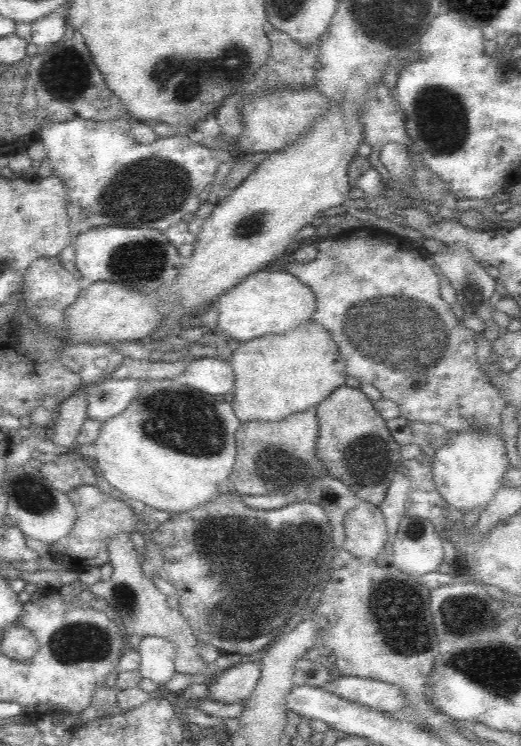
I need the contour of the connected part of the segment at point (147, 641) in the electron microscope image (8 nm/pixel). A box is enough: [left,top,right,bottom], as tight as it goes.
[138,636,176,685]

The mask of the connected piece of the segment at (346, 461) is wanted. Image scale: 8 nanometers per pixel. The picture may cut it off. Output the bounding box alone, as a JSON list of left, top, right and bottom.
[316,386,401,505]

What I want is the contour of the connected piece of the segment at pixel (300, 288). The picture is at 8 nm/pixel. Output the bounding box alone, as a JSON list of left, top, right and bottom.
[213,270,316,342]

